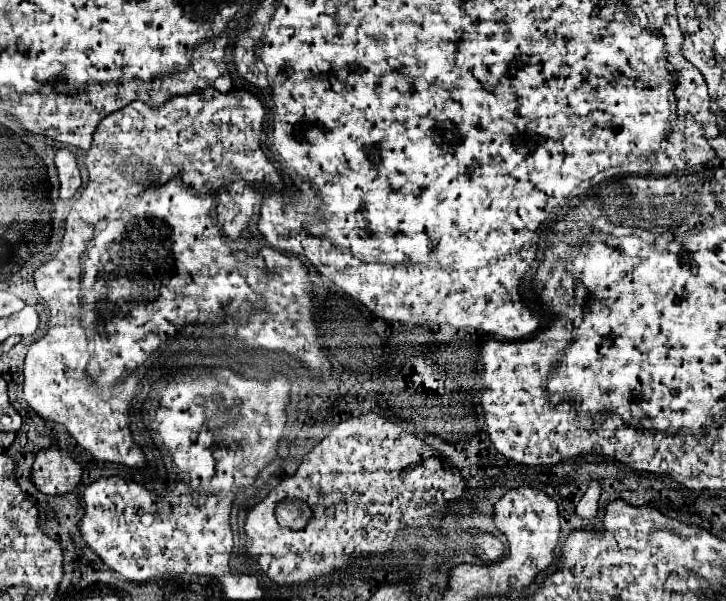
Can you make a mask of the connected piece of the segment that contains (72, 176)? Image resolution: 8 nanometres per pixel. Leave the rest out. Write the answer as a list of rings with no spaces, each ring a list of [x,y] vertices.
[[[59,149],[55,153],[55,165],[59,171],[59,181],[61,181],[61,199],[69,199],[81,187],[77,159],[69,149]]]

